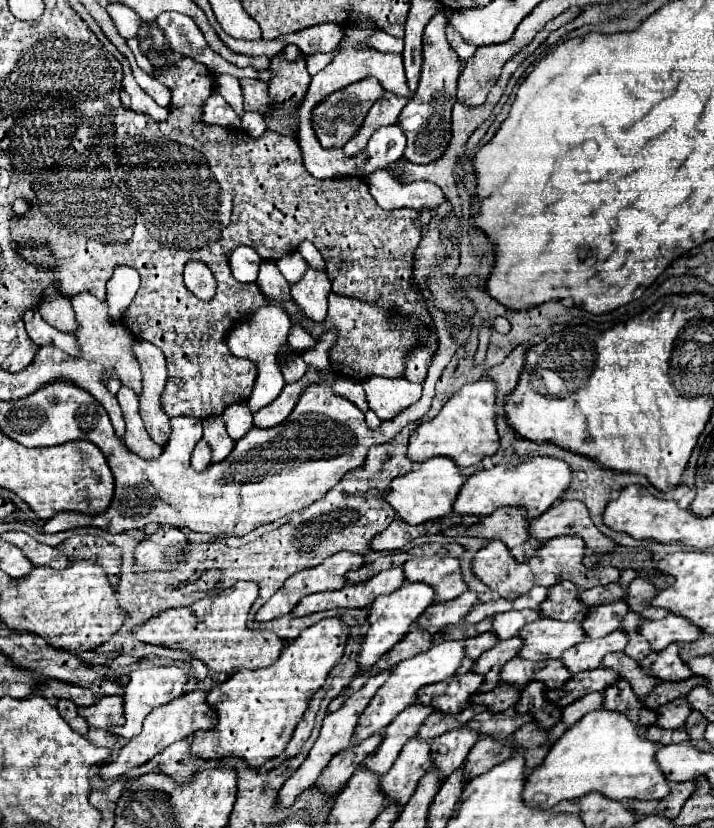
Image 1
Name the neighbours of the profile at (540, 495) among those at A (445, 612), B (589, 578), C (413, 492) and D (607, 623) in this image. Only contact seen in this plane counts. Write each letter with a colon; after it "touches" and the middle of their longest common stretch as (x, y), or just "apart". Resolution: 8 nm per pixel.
A: apart
B: apart
C: touches (457, 495)
D: apart

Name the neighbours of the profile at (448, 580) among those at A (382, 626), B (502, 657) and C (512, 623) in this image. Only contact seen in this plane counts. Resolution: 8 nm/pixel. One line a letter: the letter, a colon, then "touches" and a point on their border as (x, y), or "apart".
A: touches (425, 583)
B: apart
C: apart

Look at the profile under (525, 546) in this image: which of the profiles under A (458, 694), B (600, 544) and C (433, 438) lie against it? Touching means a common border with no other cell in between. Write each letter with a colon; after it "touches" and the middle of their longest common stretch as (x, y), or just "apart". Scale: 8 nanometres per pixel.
A: apart
B: touches (531, 534)
C: apart

